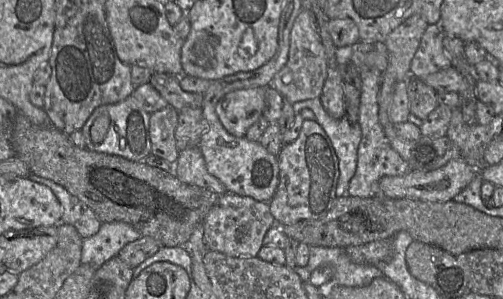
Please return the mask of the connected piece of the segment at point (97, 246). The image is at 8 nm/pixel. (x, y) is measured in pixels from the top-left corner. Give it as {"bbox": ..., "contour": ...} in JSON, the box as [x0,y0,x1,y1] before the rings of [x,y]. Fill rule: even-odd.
{"bbox":[81,223,142,268],"contour":[[[103,223],[95,235],[84,239],[81,264],[98,268],[106,261],[117,256],[128,243],[142,237],[140,231],[128,223]]]}

